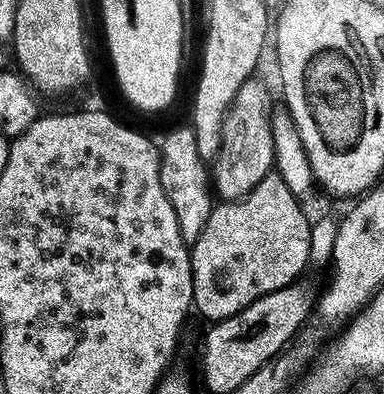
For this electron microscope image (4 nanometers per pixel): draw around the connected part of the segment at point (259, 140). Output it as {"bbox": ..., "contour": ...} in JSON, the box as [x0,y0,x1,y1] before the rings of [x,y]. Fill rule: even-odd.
{"bbox":[211,76,274,200],"contour":[[[252,76],[243,82],[233,104],[227,110],[222,124],[222,144],[211,168],[213,188],[220,199],[232,200],[243,197],[274,169],[271,98],[272,93],[263,81]]]}

